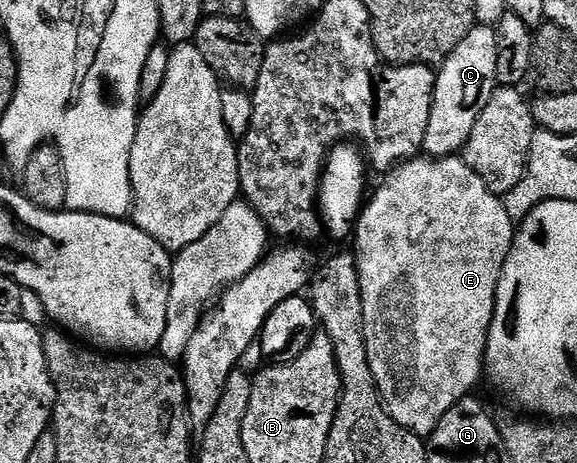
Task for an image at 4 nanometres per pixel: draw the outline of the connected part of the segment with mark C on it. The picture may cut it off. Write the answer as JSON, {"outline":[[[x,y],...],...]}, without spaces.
{"outline":[[[474,26],[467,38],[455,46],[455,50],[437,72],[433,91],[431,122],[427,122],[427,138],[424,151],[430,157],[458,155],[464,149],[471,129],[479,122],[483,106],[491,102],[491,94],[497,89],[495,54],[497,53],[497,29],[493,26]]]}

